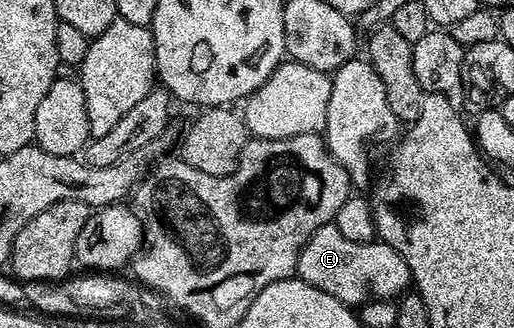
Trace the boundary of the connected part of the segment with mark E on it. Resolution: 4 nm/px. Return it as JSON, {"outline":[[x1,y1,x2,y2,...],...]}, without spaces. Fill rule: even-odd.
{"outline":[[335,222,327,223,319,227,316,232,306,241,306,245,300,251,296,262,296,275,303,283,314,285,314,289,322,289,322,293,330,293,338,301,342,301,347,307,359,309,364,303,372,299,391,299,405,294,412,283,412,274,398,249,392,247,391,242,373,241,363,243,362,241,350,241,338,233]]}

